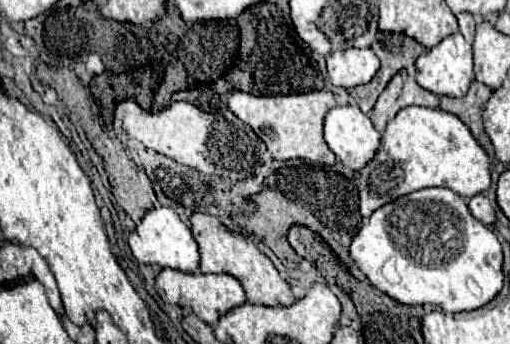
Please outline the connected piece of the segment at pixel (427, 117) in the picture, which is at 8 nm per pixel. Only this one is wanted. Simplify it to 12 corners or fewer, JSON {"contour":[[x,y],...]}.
{"contour":[[407,106],[359,172],[359,210],[421,188],[471,198],[485,150],[455,114]]}

